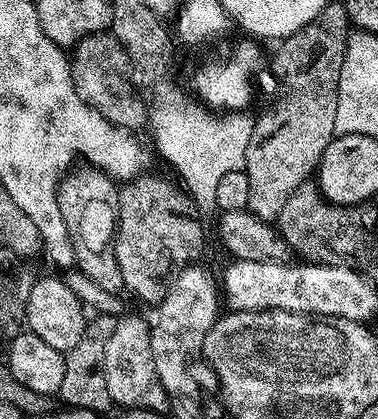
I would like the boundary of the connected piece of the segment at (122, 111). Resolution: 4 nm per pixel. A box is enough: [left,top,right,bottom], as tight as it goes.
[69,31,147,130]

